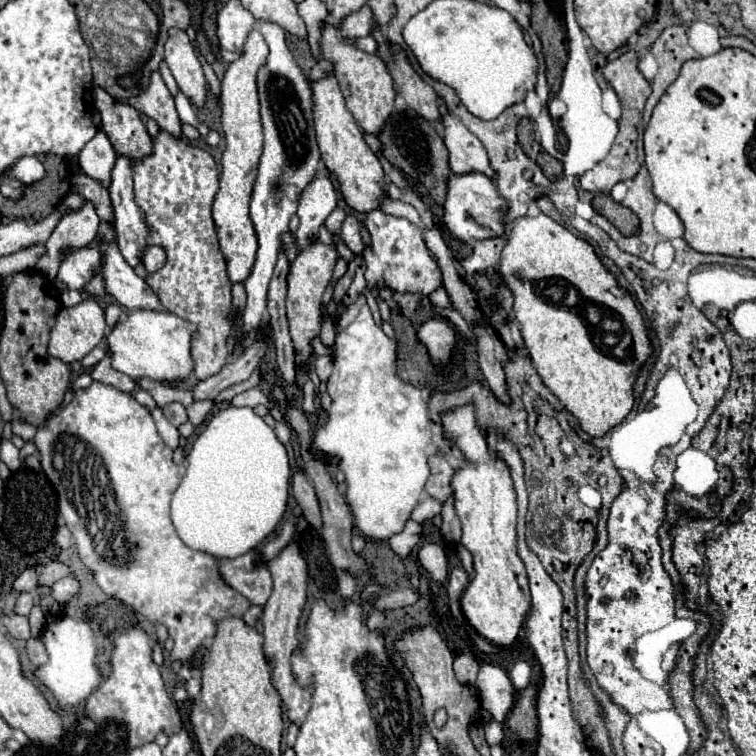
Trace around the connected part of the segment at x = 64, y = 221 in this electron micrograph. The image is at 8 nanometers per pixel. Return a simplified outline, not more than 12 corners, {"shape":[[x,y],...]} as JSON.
{"shape":[[90,200],[64,214],[36,270],[54,280],[64,250],[84,248],[100,218]]}

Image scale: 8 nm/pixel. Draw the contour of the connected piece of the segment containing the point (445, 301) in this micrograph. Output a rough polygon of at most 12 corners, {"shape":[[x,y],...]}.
{"shape":[[444,288],[426,296],[434,308],[450,306],[450,298]]}

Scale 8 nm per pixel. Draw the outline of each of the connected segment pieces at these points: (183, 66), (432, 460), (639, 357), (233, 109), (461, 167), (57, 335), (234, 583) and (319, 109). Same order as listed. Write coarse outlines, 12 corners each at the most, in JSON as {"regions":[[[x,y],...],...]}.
{"regions":[[[170,28],[166,64],[194,106],[204,106],[206,78],[184,30]],[[444,456],[428,458],[430,478],[426,492],[438,502],[452,494],[450,480],[454,468]],[[522,216],[498,272],[590,436],[632,410],[642,314],[586,240]],[[258,30],[222,78],[220,190],[214,222],[230,282],[258,240],[248,216],[262,156]],[[454,114],[440,126],[454,174],[496,172],[482,142]],[[96,298],[62,308],[48,354],[68,364],[102,342],[104,308]],[[252,550],[218,558],[220,574],[254,606],[272,594],[270,570]],[[334,76],[308,80],[316,140],[346,204],[380,206],[384,170]]]}

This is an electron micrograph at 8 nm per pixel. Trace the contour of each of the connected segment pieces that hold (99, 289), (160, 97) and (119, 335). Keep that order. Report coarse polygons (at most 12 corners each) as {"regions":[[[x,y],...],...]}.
{"regions":[[[92,278],[84,286],[90,296],[104,296],[104,280]],[[160,72],[128,104],[180,138],[174,98]],[[130,310],[110,328],[112,368],[130,378],[188,378],[196,326]]]}

